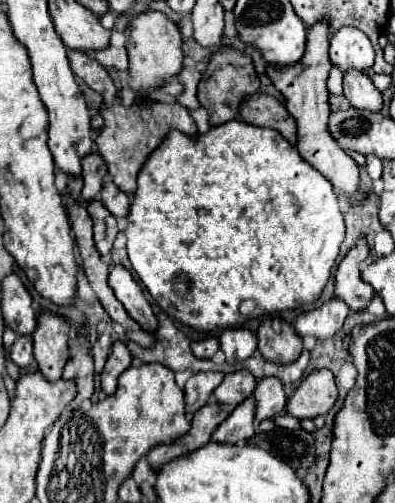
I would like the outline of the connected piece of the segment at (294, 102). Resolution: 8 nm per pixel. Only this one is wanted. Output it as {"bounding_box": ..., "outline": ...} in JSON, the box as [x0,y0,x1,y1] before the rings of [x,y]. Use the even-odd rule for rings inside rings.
{"bounding_box":[267,22,367,204],"outline":[[[319,22],[315,26],[309,28],[309,36],[307,36],[307,50],[305,56],[299,64],[295,66],[285,66],[285,68],[273,68],[267,66],[267,74],[271,76],[275,88],[285,96],[285,106],[289,110],[289,114],[297,120],[297,150],[301,154],[301,158],[305,162],[309,162],[311,166],[315,166],[315,170],[319,170],[339,192],[343,192],[347,196],[347,202],[359,204],[367,198],[367,192],[361,190],[359,186],[359,166],[357,162],[337,144],[337,140],[329,134],[327,128],[327,120],[331,114],[331,106],[329,106],[329,90],[327,90],[327,78],[331,72],[331,60],[329,60],[329,24],[327,22]]]}

